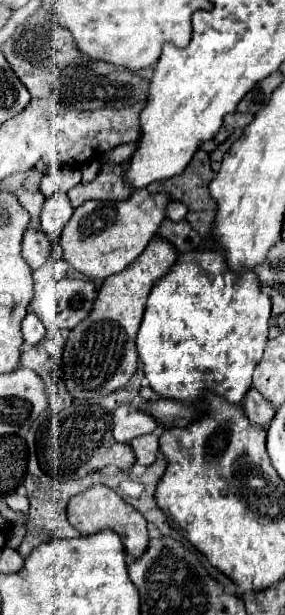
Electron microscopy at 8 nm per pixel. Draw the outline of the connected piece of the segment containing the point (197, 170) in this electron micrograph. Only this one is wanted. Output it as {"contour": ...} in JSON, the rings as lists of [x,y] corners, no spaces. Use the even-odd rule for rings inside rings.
{"contour":[[[198,151],[184,173],[168,179],[160,191],[166,191],[174,201],[184,201],[190,211],[212,211],[214,201],[208,193],[208,183],[214,177],[206,151]]]}

